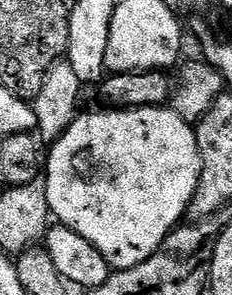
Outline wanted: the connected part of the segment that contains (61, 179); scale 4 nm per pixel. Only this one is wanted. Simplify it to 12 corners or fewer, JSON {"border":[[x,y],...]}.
{"border":[[78,113],[48,147],[50,215],[113,270],[188,215],[196,129]]}

